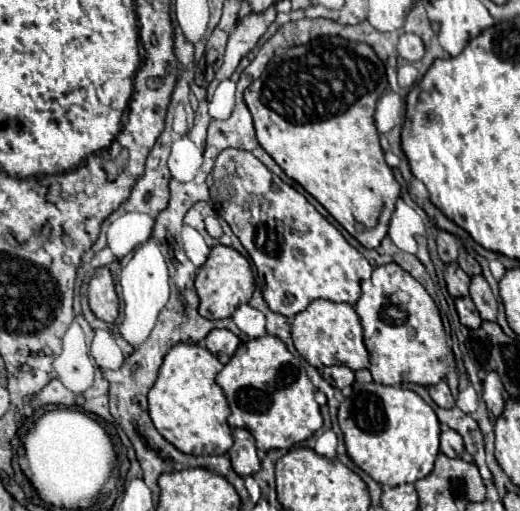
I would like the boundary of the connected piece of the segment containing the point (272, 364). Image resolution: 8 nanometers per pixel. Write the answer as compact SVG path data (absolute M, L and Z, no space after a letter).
M262 336L248 342L242 342L236 350L236 354L230 358L230 362L222 368L222 372L216 376L218 386L224 390L228 404L230 404L230 416L228 424L232 428L246 428L256 438L256 446L264 452L272 448L292 448L298 442L308 440L316 430L322 428L322 416L320 406L314 400L316 388L310 384L304 366L300 360L290 354L286 344L278 340L278 336Z

